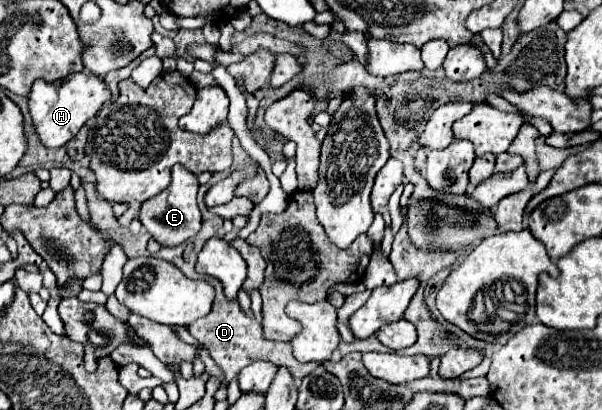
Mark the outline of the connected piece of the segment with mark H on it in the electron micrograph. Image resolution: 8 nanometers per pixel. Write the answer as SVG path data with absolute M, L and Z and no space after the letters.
M91 71L71 73L57 83L47 83L43 79L37 79L29 93L29 109L41 143L49 149L65 145L79 133L79 129L87 123L87 119L97 115L101 105L109 99L111 99L111 91L107 83Z

